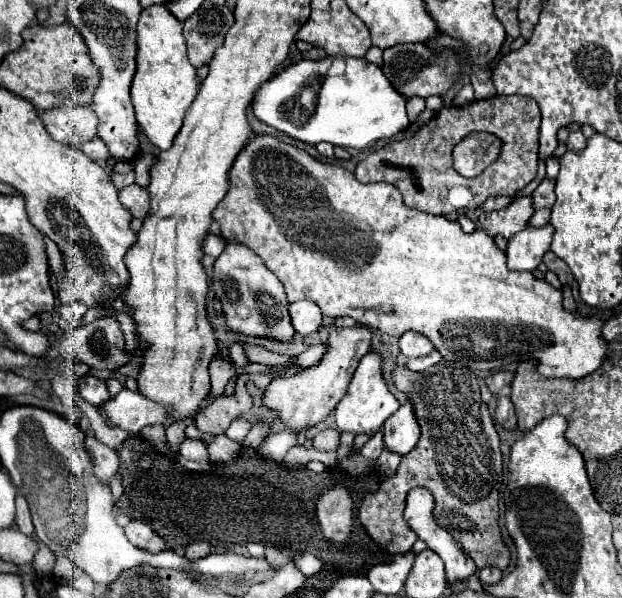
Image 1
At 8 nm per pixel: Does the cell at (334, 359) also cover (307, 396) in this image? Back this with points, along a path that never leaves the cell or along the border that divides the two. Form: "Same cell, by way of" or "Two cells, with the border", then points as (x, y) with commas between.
Same cell, by way of (322, 383)

